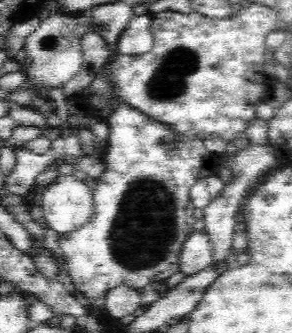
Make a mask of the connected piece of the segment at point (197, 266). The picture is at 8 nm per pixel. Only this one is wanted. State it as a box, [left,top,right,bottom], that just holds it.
[179,230,212,276]

